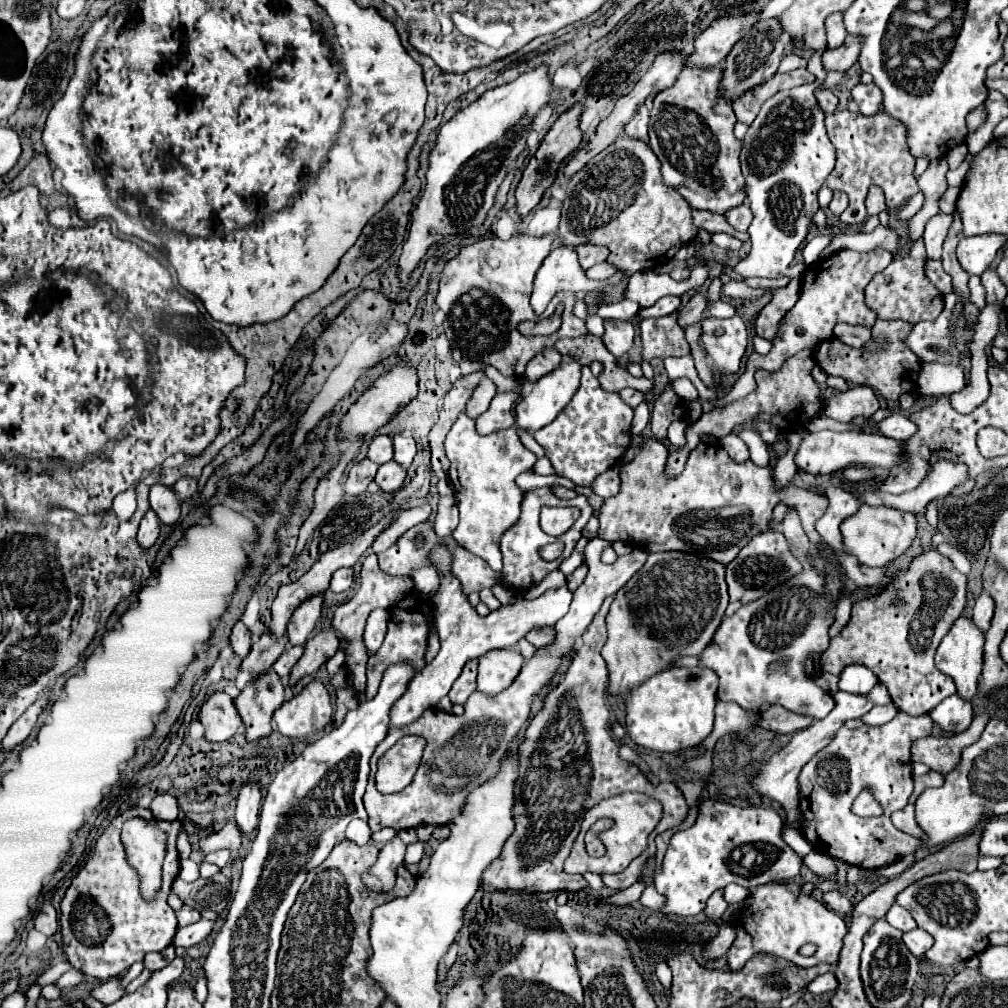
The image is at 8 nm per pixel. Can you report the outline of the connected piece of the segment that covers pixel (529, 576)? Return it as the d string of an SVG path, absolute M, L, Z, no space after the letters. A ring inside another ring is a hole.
M540 488L528 490L528 492L526 492L526 502L522 502L522 516L520 516L518 524L514 524L514 528L510 528L510 532L506 532L506 536L502 536L502 544L500 544L500 550L502 550L502 556L504 556L504 568L502 568L502 574L500 574L502 584L506 584L506 586L508 586L510 590L514 590L514 592L526 592L528 588L540 584L548 572L558 570L560 564L562 564L562 560L566 560L566 558L572 554L576 542L582 538L582 528L584 528L586 522L592 518L592 514L594 514L594 510L592 510L592 506L588 504L588 498L582 496L582 494L576 496L574 500L560 500L560 498L556 498L550 490L540 490ZM544 506L578 506L578 508L582 510L582 516L580 516L580 520L578 520L566 534L562 534L562 536L558 536L558 538L556 538L556 536L548 536L546 532L542 532L542 528L540 528L540 524L538 524L540 510L542 510ZM556 540L562 540L562 542L566 544L564 554L562 554L558 560L554 560L554 562L542 560L540 554L538 554L538 550L540 550L542 546L550 544L550 542L556 542Z

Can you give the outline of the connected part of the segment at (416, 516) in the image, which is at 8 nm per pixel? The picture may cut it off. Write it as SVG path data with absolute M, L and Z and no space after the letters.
M420 504L420 506L414 506L414 508L404 510L402 514L398 514L394 518L394 524L390 524L390 528L386 528L386 532L382 532L382 536L378 536L378 540L372 544L372 550L376 554L384 552L390 544L394 544L394 540L398 540L398 536L402 532L406 532L408 528L412 528L412 526L428 520L430 514L432 514L430 504Z

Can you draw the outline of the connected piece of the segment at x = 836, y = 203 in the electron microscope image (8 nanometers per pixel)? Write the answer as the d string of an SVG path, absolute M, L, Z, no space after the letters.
M834 192L834 198L832 198L832 202L830 202L828 208L830 208L836 216L840 216L840 214L846 210L846 206L848 206L848 196L842 194L842 192Z

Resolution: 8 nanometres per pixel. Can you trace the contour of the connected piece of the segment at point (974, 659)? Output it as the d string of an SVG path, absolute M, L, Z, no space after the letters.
M962 618L954 622L954 626L950 628L950 632L944 636L944 640L936 650L936 668L954 678L958 688L956 694L968 702L976 694L978 678L982 672L982 656L984 656L984 632L978 632L972 620L962 620Z

